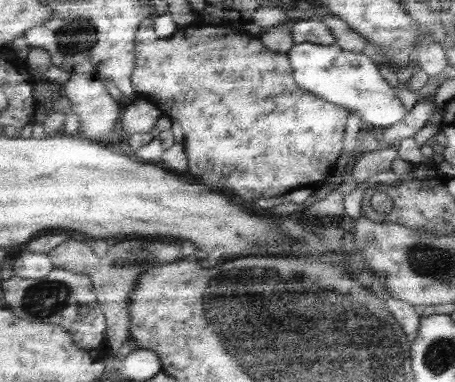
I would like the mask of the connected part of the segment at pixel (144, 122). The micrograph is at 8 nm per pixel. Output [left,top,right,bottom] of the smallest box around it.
[122,99,162,139]

